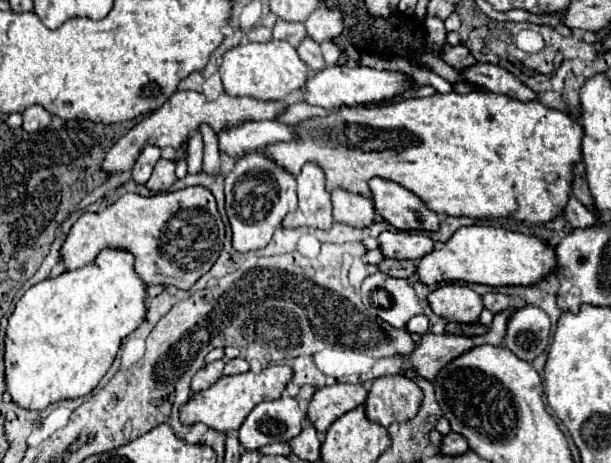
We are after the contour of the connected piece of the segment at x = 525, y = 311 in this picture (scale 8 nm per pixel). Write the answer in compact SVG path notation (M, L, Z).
M523 305L513 311L507 323L505 347L519 359L533 361L549 345L549 317L535 305Z

